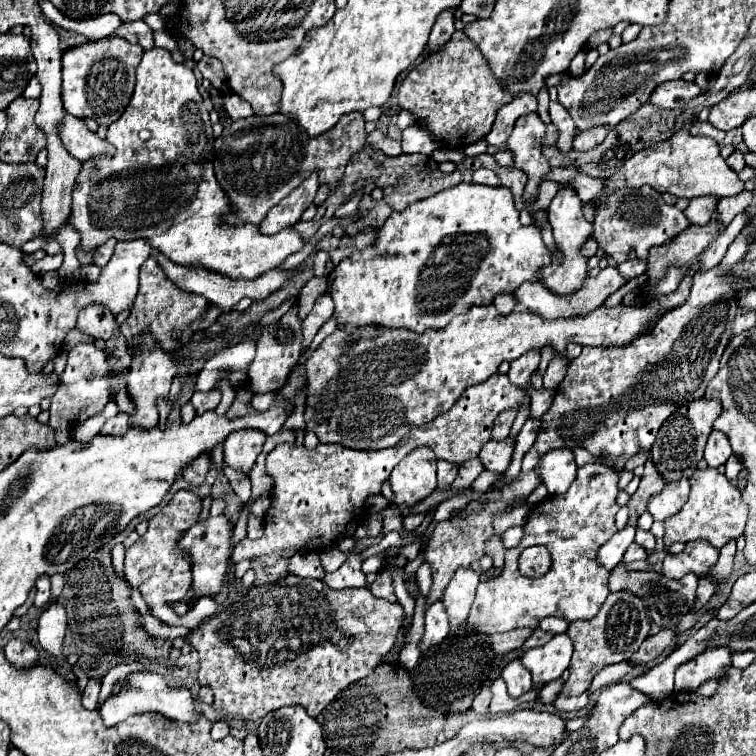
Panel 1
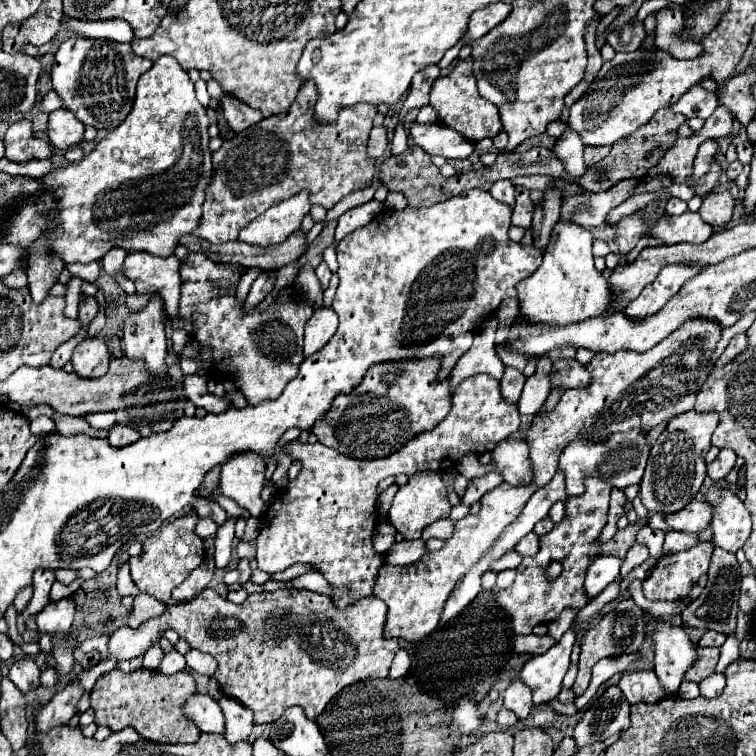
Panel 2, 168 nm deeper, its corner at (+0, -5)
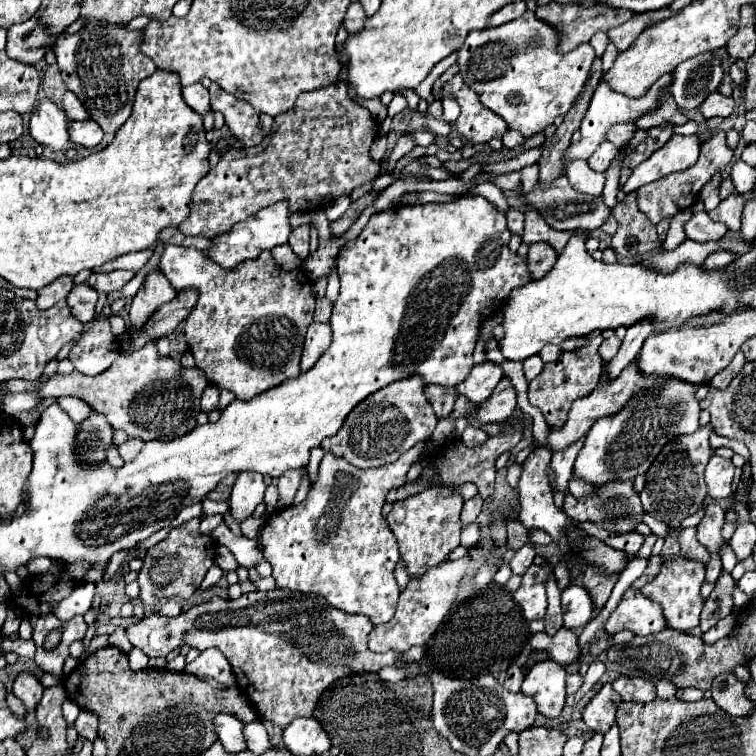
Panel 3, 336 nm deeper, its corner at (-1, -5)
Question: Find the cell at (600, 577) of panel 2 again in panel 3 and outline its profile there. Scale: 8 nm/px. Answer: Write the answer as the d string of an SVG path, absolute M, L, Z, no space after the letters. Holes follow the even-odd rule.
M572 585L562 591L562 597L564 597L564 603L562 603L564 605L562 607L564 627L566 629L584 627L594 615L594 601L590 593L580 585Z

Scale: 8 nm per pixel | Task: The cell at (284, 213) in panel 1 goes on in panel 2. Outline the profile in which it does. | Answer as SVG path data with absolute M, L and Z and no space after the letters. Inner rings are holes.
M301 191L279 205L269 207L263 215L259 215L259 219L253 219L247 227L243 227L243 231L239 231L239 241L259 247L283 243L291 233L299 231L309 207L309 193Z

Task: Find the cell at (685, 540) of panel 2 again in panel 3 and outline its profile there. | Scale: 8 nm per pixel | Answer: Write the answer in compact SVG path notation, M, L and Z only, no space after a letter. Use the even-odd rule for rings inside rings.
M724 543L724 547L720 549L720 559L722 559L722 567L724 567L726 571L732 571L734 565L738 563L738 559L736 559L734 551L728 547L728 543Z

